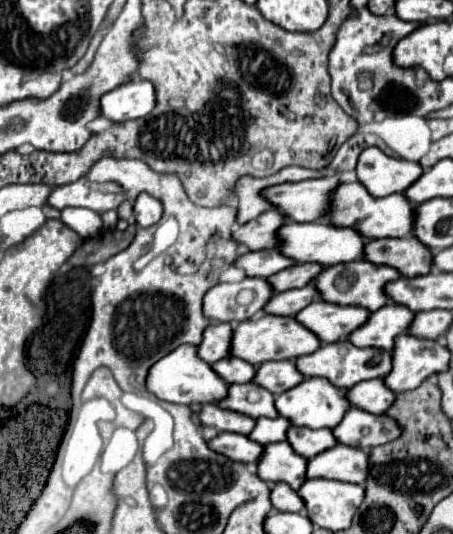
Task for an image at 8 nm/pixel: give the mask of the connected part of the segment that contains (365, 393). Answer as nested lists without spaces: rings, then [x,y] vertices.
[[[369,379],[357,383],[355,387],[351,387],[351,391],[345,391],[345,395],[347,399],[351,399],[353,407],[371,413],[383,413],[395,399],[395,393],[389,387],[385,387],[383,379]]]

